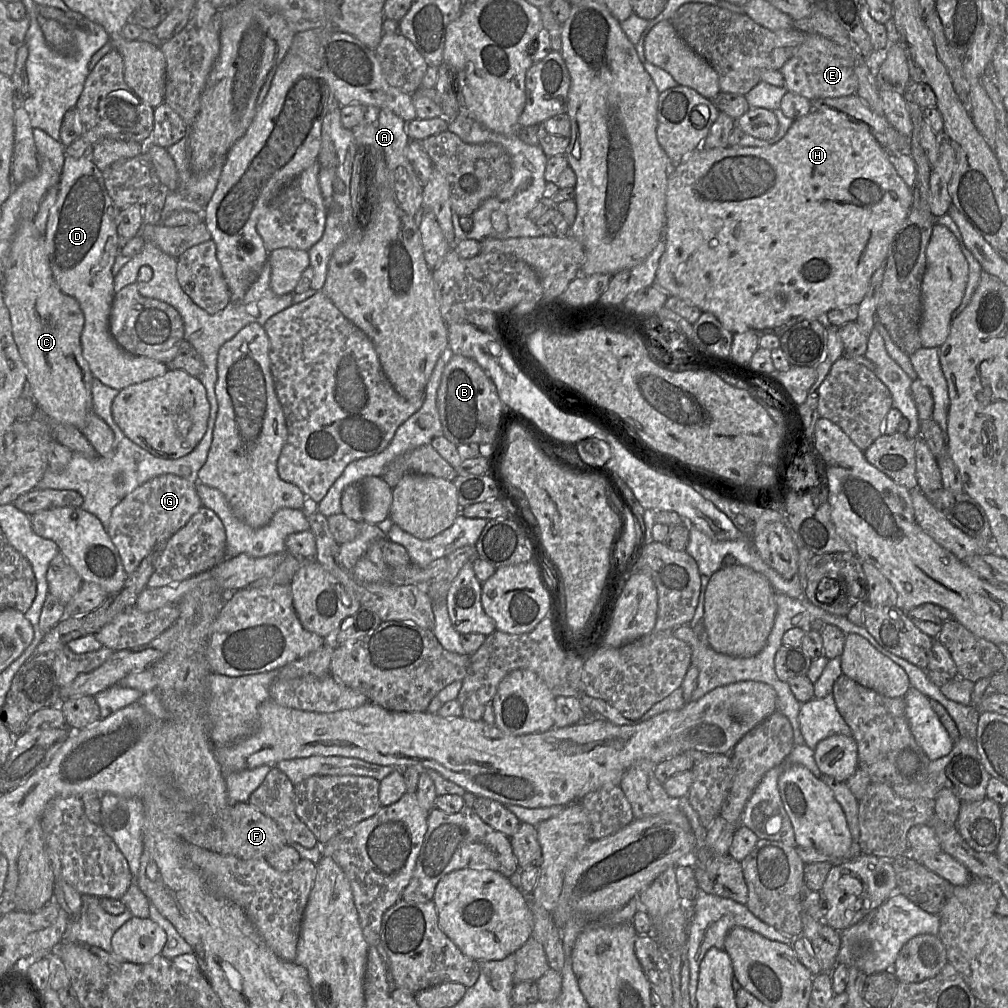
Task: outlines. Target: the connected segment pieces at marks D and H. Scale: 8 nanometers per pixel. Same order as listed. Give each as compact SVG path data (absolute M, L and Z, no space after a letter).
M65 156L59 193L45 230L45 248L51 271L60 290L73 297L84 315L81 347L94 378L122 390L128 386L164 375L166 364L121 349L109 332L109 316L115 296L112 266L120 254L117 225L118 207L105 187L103 172L90 158Z
M812 109L808 114L797 120L794 120L782 139L770 146L750 147L732 145L711 149L700 147L687 155L679 164L672 167L668 176L665 204L665 249L659 260L654 285L663 290L668 296L677 296L683 299L685 302L692 303L702 311L713 313L722 323L722 325L732 333L753 331L759 335L770 333L780 337L788 328L800 321L806 319L824 319L825 314L832 309L847 307L850 305L859 306L868 291L873 274L887 261L892 243L909 215L913 204L913 197L913 189L908 186L899 176L894 165L890 162L885 149L879 144L867 126L852 121L845 115L839 114L838 112L832 110Z

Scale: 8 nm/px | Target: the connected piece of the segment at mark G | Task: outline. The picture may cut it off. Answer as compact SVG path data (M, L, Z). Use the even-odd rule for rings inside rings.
M174 474L159 475L137 487L113 508L106 531L127 575L136 570L157 543L169 539L198 512L202 503L195 485Z

